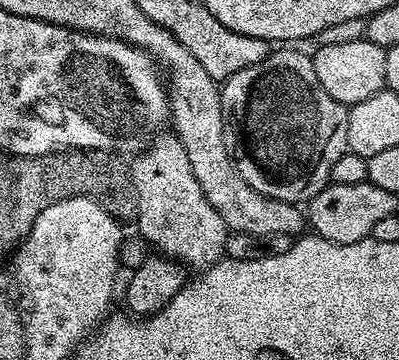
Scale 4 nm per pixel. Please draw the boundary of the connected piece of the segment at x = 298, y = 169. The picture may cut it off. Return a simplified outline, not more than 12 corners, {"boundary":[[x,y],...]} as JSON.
{"boundary":[[307,52],[220,85],[224,142],[264,197],[307,203],[348,152],[349,106]]}

